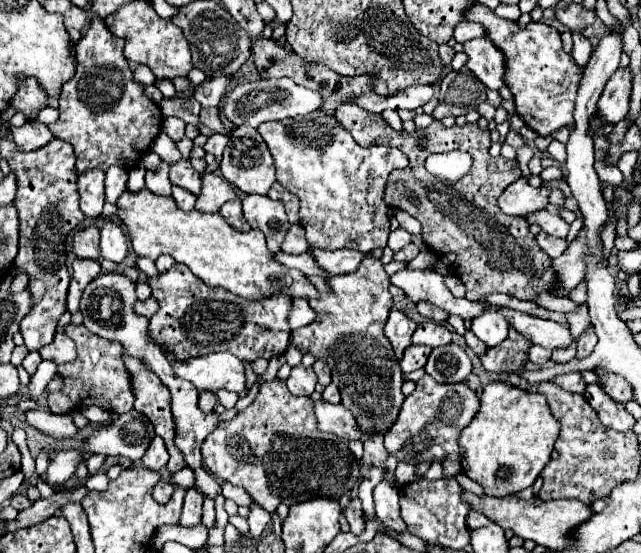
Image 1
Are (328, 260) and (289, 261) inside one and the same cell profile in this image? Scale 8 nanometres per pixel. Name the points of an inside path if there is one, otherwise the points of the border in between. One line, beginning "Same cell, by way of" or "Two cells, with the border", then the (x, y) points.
Two cells, with the border (309, 252), (310, 255), (314, 257), (314, 259), (316, 260), (316, 265), (319, 265), (320, 269), (323, 269), (329, 276)

